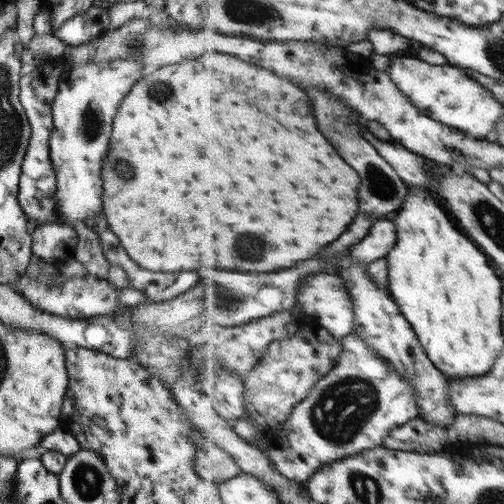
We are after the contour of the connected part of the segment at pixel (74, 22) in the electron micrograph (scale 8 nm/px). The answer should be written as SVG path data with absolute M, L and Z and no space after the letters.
M90 7L87 12L66 20L54 35L71 47L88 43L108 27L107 11L101 7Z

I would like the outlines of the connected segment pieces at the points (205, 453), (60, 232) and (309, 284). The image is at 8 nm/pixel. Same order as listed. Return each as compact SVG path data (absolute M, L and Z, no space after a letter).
M222 447L197 450L193 470L198 477L208 481L216 480L220 484L229 482L230 479L236 478L236 476L244 472L235 460L235 457Z
M44 222L31 230L32 252L42 261L70 258L78 236L70 224Z
M322 274L322 276L312 276L310 280L304 280L300 288L299 303L304 305L306 312L315 316L319 320L320 326L330 329L338 339L356 331L356 312L352 293L348 291L348 285L344 283L344 277L340 274Z

